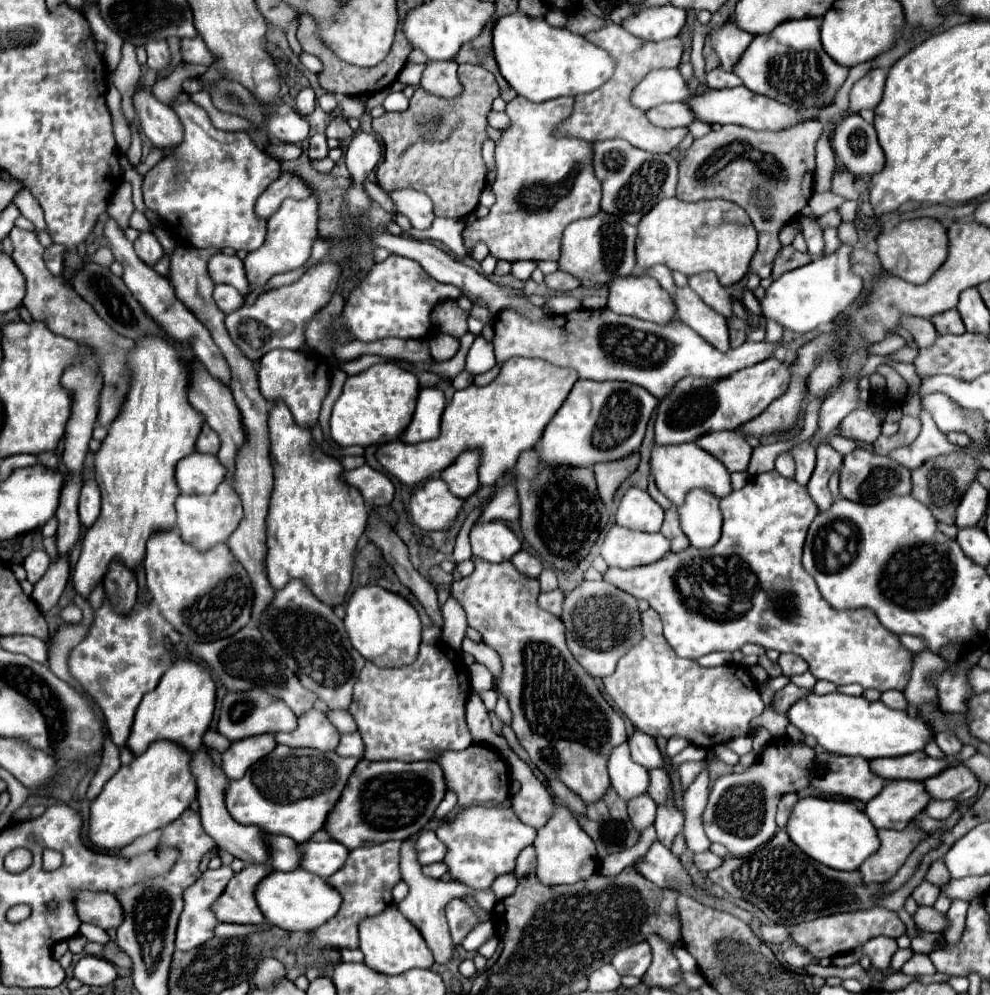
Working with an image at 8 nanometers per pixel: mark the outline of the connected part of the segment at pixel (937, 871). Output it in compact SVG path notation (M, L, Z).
M935 861L935 863L929 867L925 879L931 881L931 883L935 883L935 885L945 885L945 883L951 881L951 875L947 873L947 867L943 865L943 861Z

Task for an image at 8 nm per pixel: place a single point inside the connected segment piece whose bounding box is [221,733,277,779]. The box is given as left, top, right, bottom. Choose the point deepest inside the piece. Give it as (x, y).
(241, 754)

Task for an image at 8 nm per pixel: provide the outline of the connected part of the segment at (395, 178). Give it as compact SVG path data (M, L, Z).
M459 65L459 81L463 83L463 93L455 99L439 99L421 87L417 87L411 97L409 109L403 113L381 115L379 121L373 121L373 133L383 139L385 159L377 167L377 183L385 193L393 193L399 189L415 189L423 191L431 197L435 205L437 217L463 219L475 211L479 203L479 195L485 187L485 161L481 157L481 143L487 139L487 113L491 111L493 99L499 95L499 85L495 77L483 69L481 65Z

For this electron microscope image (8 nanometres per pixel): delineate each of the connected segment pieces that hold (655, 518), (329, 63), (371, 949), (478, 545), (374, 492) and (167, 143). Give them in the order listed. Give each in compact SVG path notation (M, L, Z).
M631 487L617 509L617 525L639 529L639 531L659 531L663 525L665 511L659 503L651 499L647 491Z
M303 15L301 21L299 21L299 29L297 29L297 39L301 43L301 47L311 53L311 55L317 55L323 63L323 73L319 75L319 85L331 93L339 93L339 95L353 95L353 97L363 97L363 95L375 95L379 91L383 91L383 87L389 87L391 83L395 83L395 77L399 75L399 71L403 69L403 63L407 61L409 53L411 53L411 43L407 41L407 37L403 37L403 17L399 17L399 29L397 29L397 35L395 35L395 43L389 51L389 55L385 57L385 61L381 61L379 65L375 67L369 67L369 69L361 69L361 67L353 67L345 61L341 61L339 57L333 55L333 51L329 51L325 45L321 45L317 39L315 39L315 23L311 21L311 17Z
M389 905L387 911L375 915L375 917L365 917L359 923L359 949L365 953L365 965L369 965L375 971L381 971L385 975L401 975L409 969L429 969L433 965L433 953L423 941L421 933L399 913L397 905Z
M501 521L475 523L469 533L469 541L473 547L473 555L491 563L509 561L521 549L521 541Z
M363 465L353 471L345 471L343 481L357 487L361 491L365 503L371 507L389 505L393 501L395 487L393 487L391 479L385 473L371 469L369 465Z
M135 91L133 105L143 133L155 147L171 149L183 143L183 127L169 105L159 103L151 91Z

